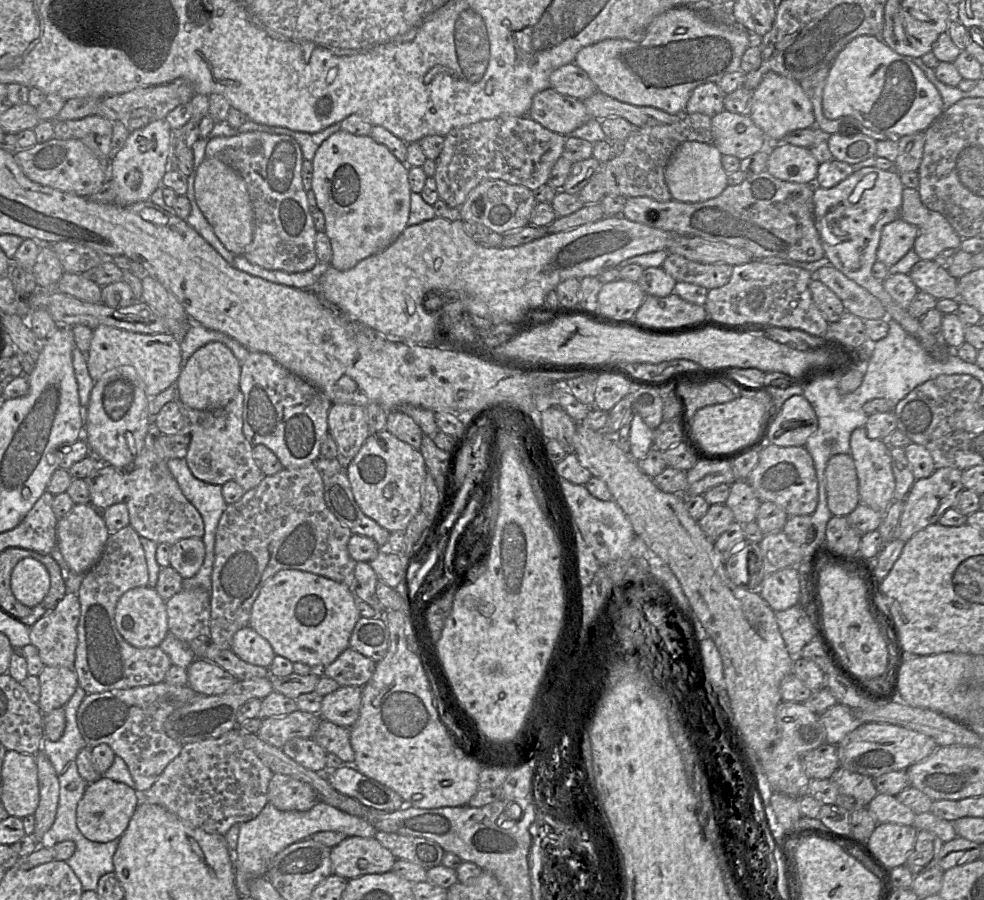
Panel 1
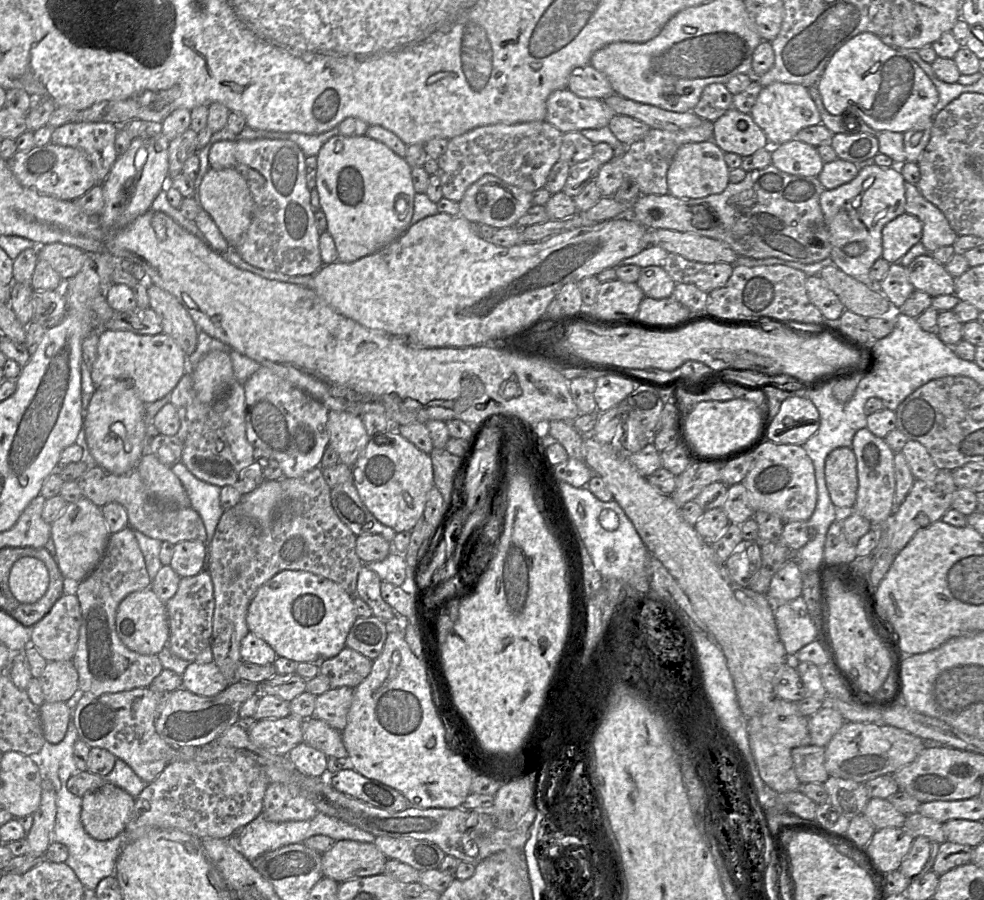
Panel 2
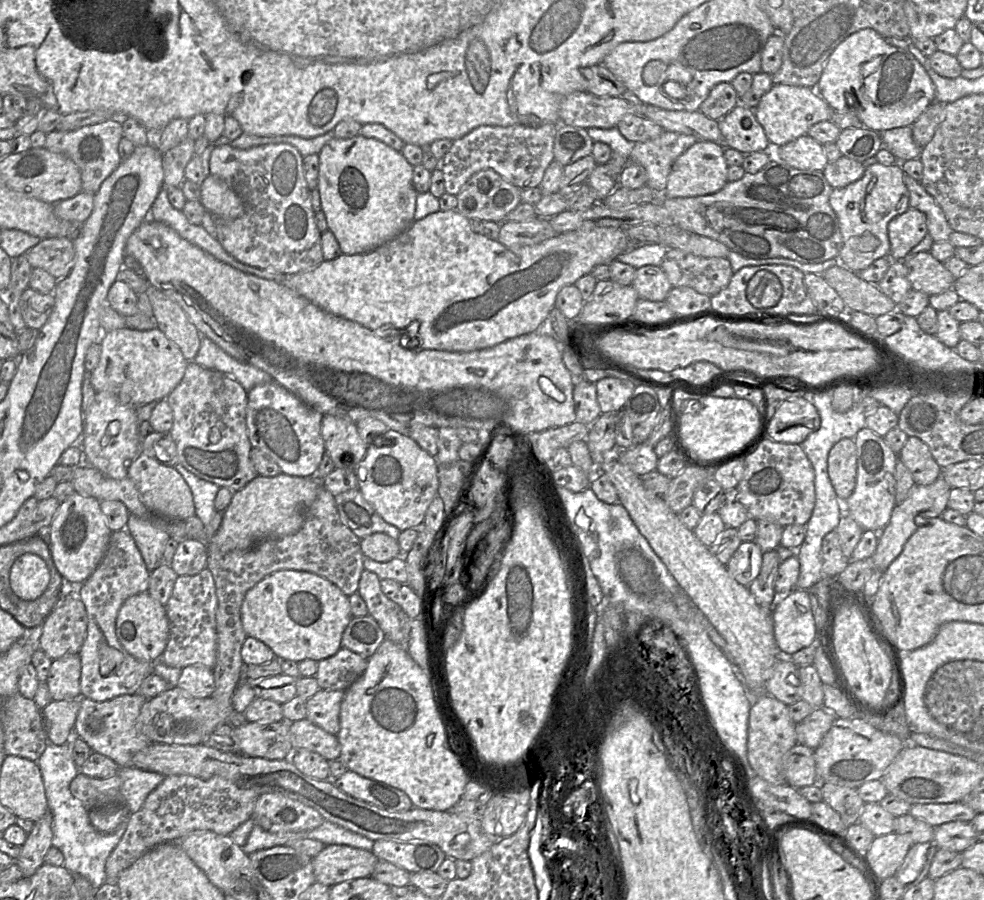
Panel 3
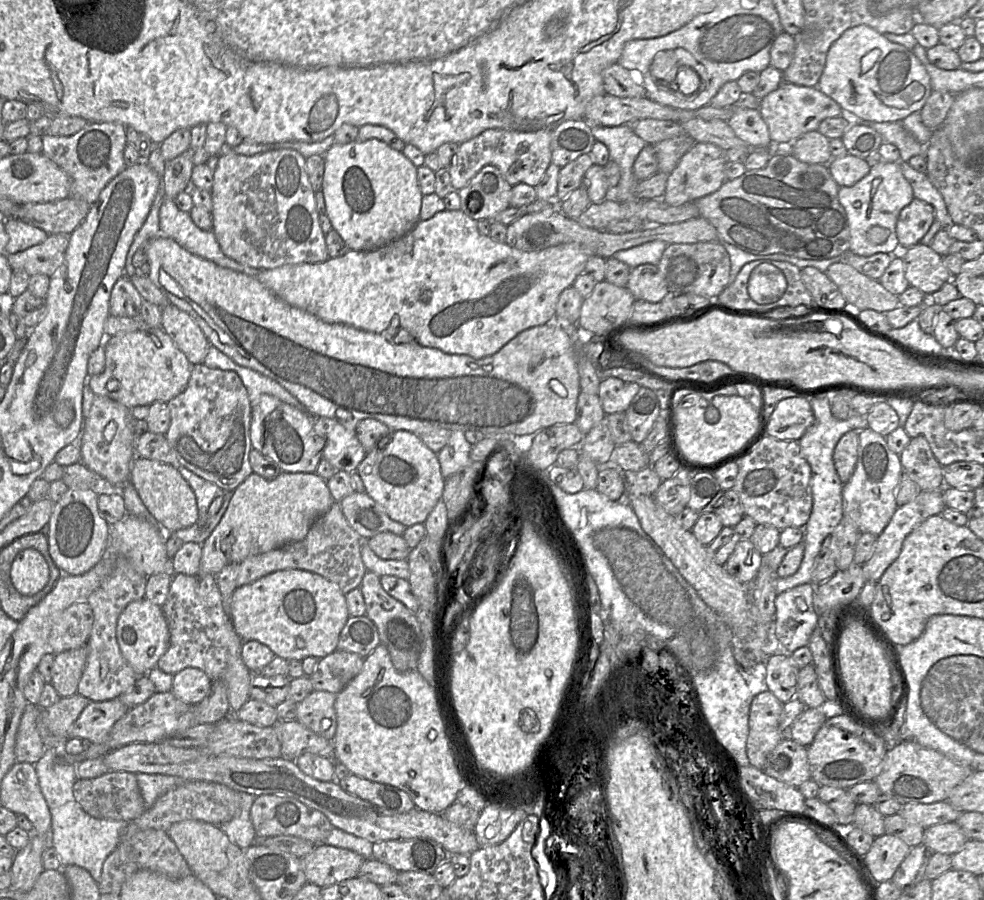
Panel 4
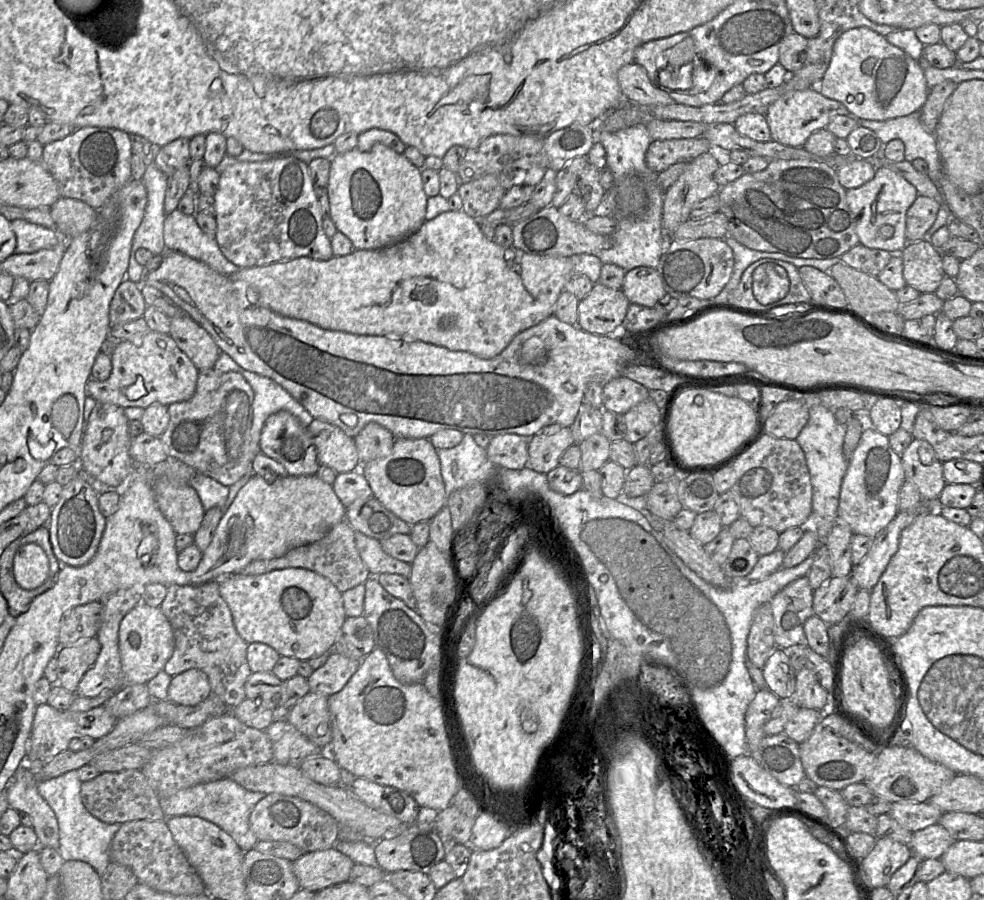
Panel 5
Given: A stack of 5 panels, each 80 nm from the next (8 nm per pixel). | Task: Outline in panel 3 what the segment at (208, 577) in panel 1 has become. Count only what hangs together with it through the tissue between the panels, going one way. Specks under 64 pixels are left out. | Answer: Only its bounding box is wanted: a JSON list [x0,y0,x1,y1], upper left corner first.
[174,463,220,526]

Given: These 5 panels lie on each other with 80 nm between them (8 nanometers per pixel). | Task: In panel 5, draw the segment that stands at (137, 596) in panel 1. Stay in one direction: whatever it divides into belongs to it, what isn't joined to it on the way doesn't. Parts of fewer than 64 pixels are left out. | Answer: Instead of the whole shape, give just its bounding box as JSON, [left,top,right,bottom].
[118,603,175,686]

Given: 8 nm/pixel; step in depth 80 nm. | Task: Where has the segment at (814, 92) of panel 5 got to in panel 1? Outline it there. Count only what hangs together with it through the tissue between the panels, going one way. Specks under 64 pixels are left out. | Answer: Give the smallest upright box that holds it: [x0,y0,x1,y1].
[749,72,815,141]

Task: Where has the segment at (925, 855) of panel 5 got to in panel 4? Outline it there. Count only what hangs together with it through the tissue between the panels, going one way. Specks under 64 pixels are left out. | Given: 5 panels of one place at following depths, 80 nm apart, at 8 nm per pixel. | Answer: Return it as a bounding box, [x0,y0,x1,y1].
[922,822,967,855]

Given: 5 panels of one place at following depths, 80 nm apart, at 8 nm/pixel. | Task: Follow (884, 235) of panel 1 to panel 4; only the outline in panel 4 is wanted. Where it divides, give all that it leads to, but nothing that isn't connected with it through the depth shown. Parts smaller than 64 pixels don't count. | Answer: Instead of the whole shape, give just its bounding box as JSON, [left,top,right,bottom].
[896,198,935,251]

